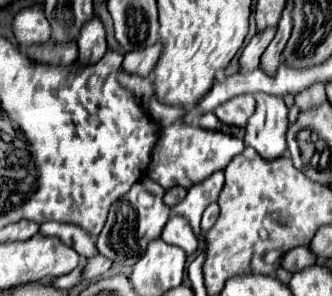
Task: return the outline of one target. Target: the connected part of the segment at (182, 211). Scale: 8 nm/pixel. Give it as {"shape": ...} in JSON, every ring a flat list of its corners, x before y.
{"shape":[[217,170,217,172,213,172,209,178,197,182,195,186,191,186,191,188,187,190,185,200,181,200,181,202,173,208,173,214,175,214,175,216,183,216,183,218,189,222,193,234,195,234,199,240,203,240,203,242,205,242,205,234,203,234,201,226,199,226,199,224,201,224,201,214,205,212,205,208,207,208,209,204,217,202,217,196,219,196,223,184,225,184,223,170]]}

